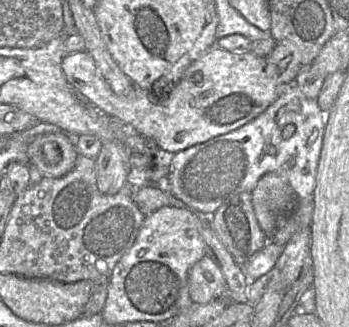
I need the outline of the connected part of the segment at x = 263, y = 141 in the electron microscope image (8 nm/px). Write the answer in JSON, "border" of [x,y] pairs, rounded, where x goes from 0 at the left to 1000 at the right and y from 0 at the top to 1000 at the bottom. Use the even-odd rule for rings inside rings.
{"border":[[[845,251],[828,254],[797,300],[731,364],[650,410],[501,468],[490,480],[476,575],[533,633],[590,661],[605,661],[636,624],[676,596],[693,587],[719,590],[742,547],[771,526],[814,544],[857,609],[897,602],[931,382],[934,355],[917,336],[908,306],[880,300]],[[822,379],[845,385],[845,407],[828,425],[814,425],[808,398]]]}

